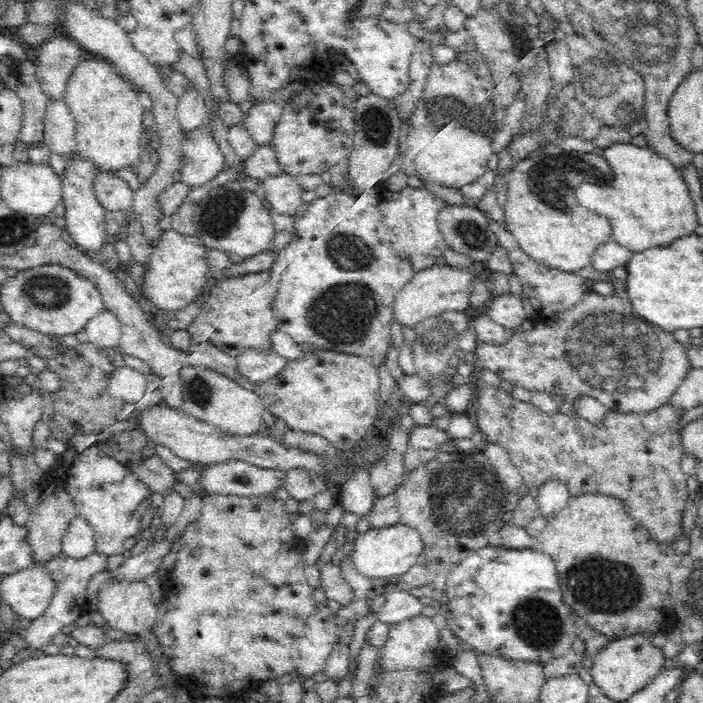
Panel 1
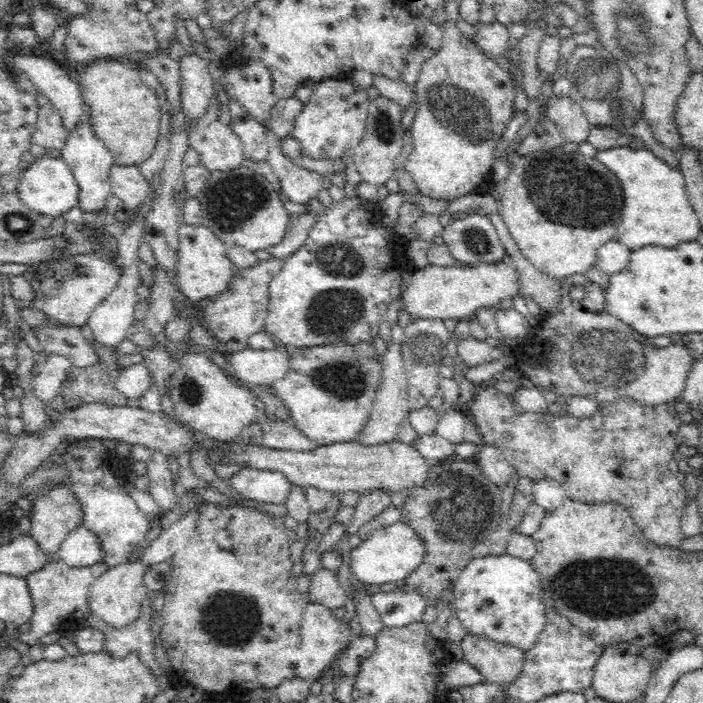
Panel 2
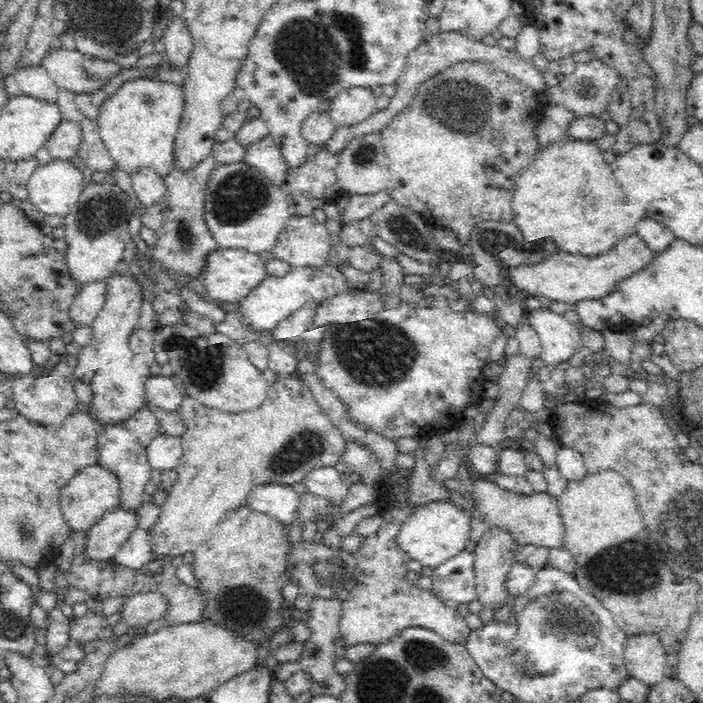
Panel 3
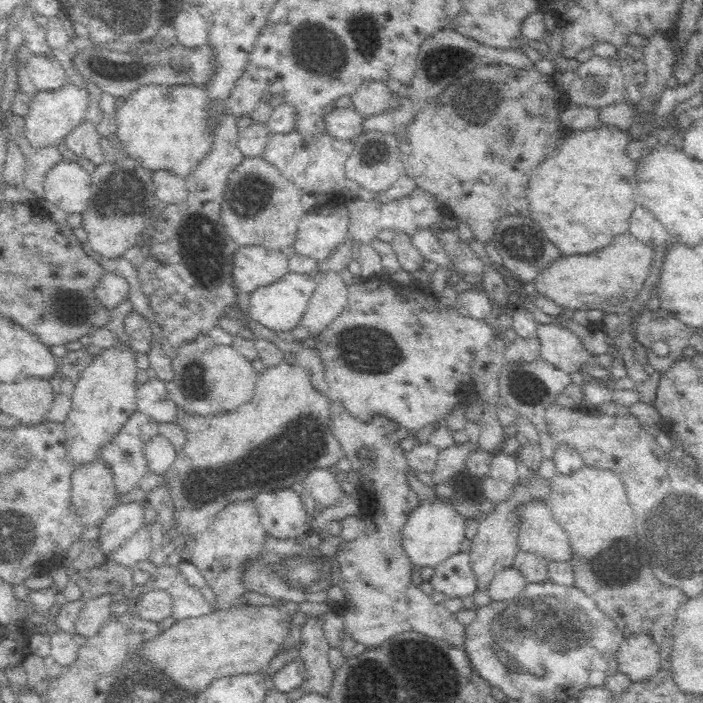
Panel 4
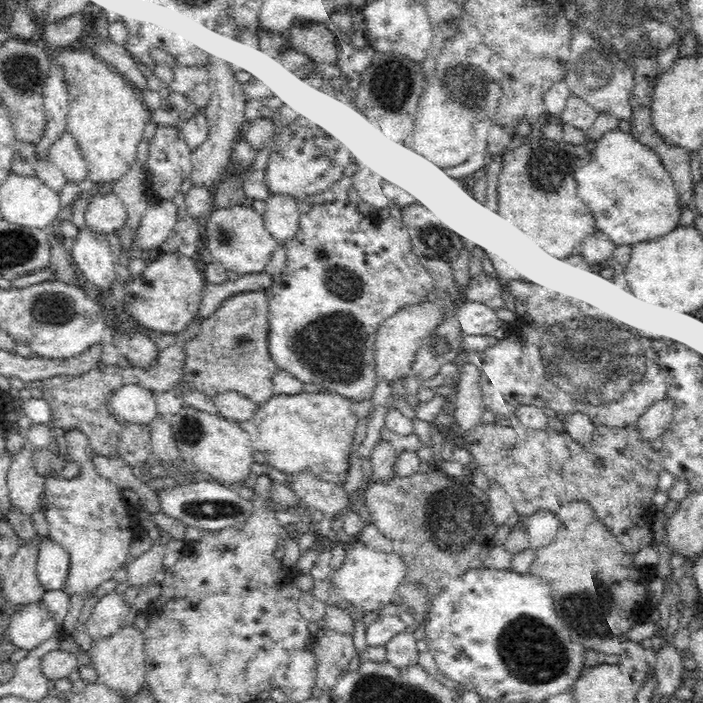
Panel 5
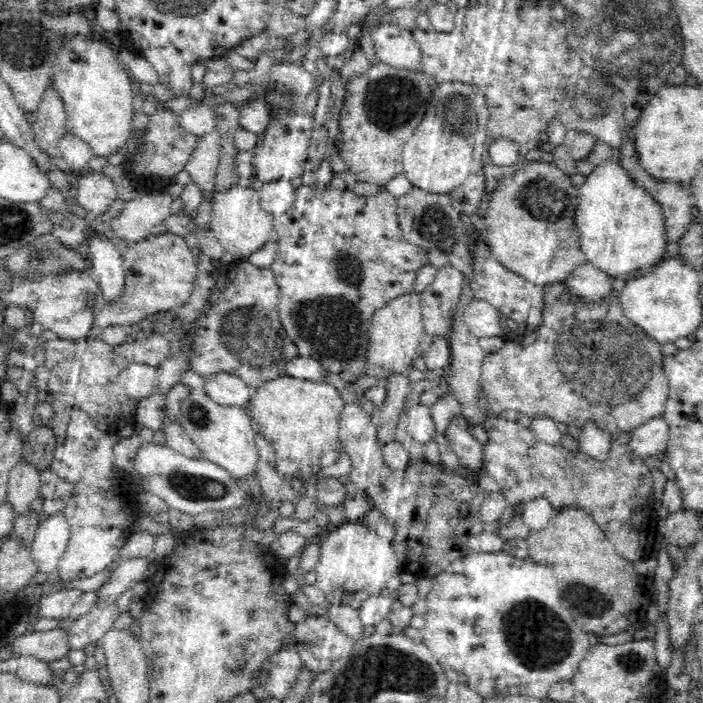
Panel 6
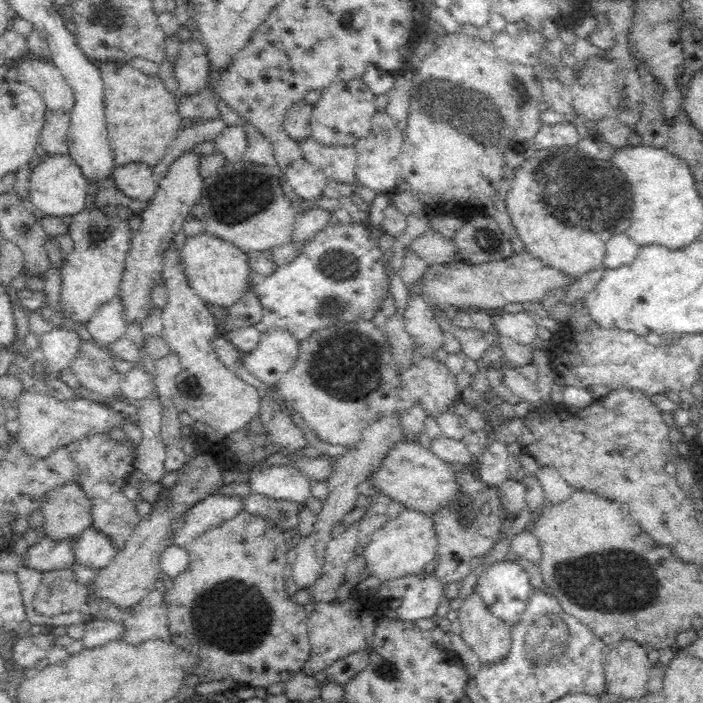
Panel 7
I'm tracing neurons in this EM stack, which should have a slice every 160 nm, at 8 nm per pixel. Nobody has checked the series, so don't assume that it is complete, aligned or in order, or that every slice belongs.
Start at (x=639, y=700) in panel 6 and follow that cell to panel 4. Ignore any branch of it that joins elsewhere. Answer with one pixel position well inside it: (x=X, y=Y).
(x=639, y=657)

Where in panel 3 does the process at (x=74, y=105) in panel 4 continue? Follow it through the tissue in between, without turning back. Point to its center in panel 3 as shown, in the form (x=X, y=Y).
(x=26, y=123)

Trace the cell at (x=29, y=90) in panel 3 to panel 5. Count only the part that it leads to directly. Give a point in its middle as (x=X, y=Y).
(x=65, y=153)

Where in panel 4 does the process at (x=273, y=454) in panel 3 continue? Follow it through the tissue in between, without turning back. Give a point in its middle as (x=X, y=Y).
(x=276, y=439)

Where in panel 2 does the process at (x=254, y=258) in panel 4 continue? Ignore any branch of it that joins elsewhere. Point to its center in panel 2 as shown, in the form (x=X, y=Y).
(x=205, y=271)

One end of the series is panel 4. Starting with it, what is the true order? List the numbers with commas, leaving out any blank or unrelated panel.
4, 3, 7, 2, 1, 5, 6

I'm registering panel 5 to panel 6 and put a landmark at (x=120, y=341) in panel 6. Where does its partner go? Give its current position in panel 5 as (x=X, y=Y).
(x=115, y=366)

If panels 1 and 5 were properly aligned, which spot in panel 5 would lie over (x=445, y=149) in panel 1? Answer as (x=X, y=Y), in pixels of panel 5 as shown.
(x=442, y=130)

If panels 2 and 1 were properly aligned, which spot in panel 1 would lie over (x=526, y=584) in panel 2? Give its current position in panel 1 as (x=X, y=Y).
(x=534, y=577)

